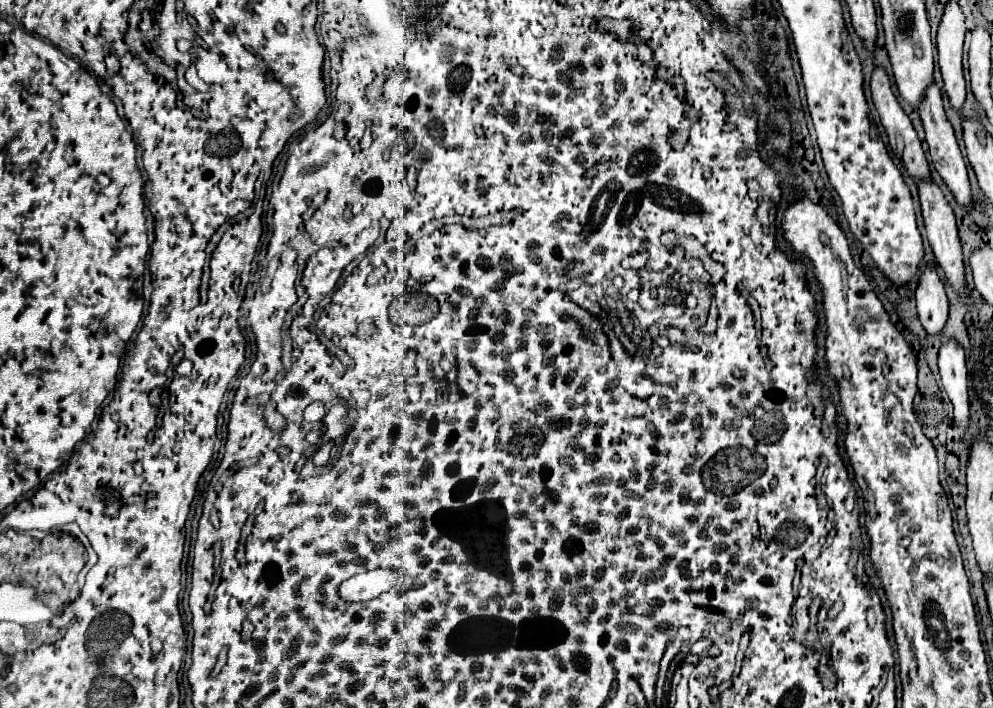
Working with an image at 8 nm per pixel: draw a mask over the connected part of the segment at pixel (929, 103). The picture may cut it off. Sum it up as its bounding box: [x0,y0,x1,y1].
[919,81,971,205]

